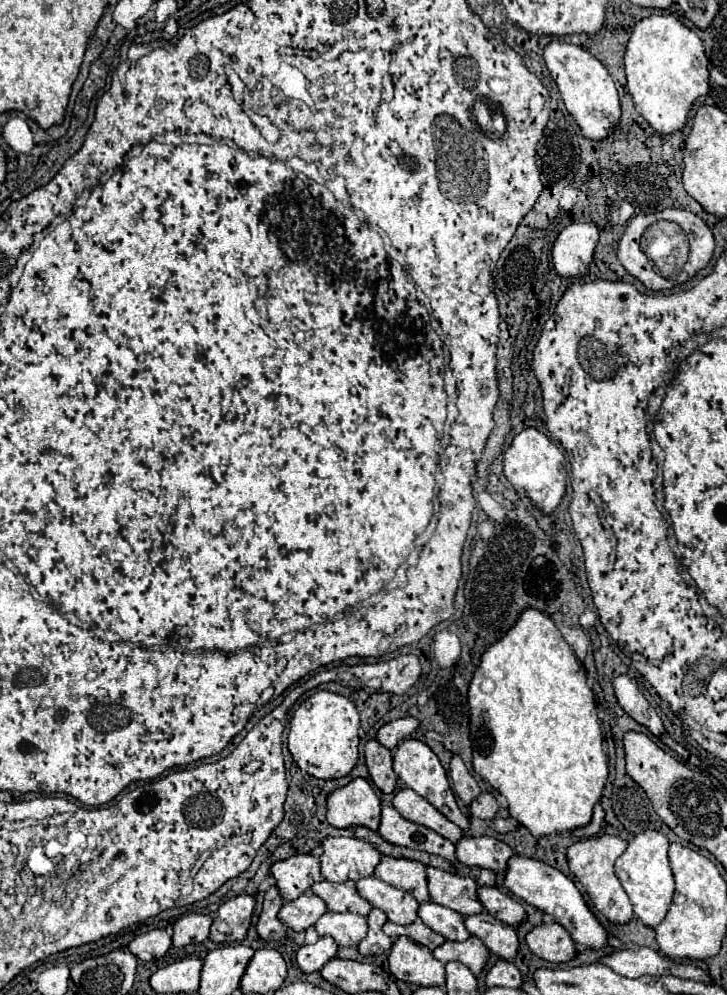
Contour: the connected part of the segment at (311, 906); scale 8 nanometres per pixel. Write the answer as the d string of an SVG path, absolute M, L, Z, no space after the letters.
M303 894L293 902L285 902L279 910L279 920L295 932L307 930L327 912L327 904L317 894Z

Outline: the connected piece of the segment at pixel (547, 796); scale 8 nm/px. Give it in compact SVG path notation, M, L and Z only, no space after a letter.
M525 608L513 628L487 648L473 672L467 702L473 768L507 798L509 814L537 838L585 826L607 782L608 762L603 751L596 702L587 686L583 666L547 614Z

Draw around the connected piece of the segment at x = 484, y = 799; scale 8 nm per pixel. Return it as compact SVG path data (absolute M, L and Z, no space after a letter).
M479 794L471 804L469 804L469 812L477 818L483 818L483 820L491 820L497 816L497 810L499 810L499 804L495 800L493 794Z

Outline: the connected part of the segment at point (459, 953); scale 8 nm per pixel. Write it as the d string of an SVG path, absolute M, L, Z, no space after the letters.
M471 936L465 942L451 942L451 940L447 940L443 946L435 948L433 956L439 962L443 962L443 964L447 964L451 960L459 960L473 974L479 974L485 968L485 964L489 962L489 950L487 950L487 946L479 938L475 938L475 936Z

